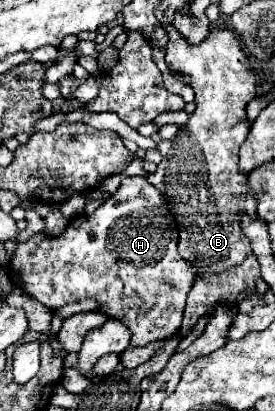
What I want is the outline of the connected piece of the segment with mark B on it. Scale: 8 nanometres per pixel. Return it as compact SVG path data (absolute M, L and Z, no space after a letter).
M171 23L165 25L165 31L169 35L167 65L173 73L191 77L197 107L171 141L157 145L163 161L155 173L147 173L147 179L175 211L181 243L195 247L197 257L191 259L191 265L197 269L197 279L213 277L243 263L251 251L239 229L239 213L243 209L243 213L255 215L257 201L251 197L247 175L239 171L239 147L251 127L245 107L255 97L255 77L235 31L209 27L209 35L199 45L191 45Z

